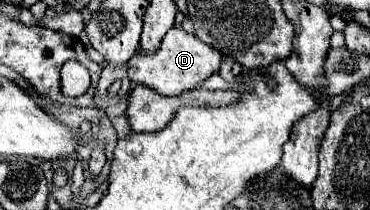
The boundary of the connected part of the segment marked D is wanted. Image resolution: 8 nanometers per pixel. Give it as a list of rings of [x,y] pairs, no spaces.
[[[171,27],[163,37],[157,51],[137,51],[127,61],[127,75],[133,83],[155,89],[161,95],[181,95],[181,91],[195,89],[201,81],[219,71],[221,53],[207,43],[201,43],[195,35],[185,33],[181,27]]]

